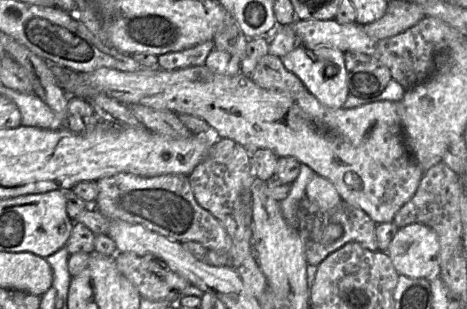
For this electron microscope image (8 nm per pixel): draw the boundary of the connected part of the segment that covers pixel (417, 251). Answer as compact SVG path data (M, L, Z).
M411 223L399 228L386 253L399 275L427 278L439 269L439 240L430 227Z

